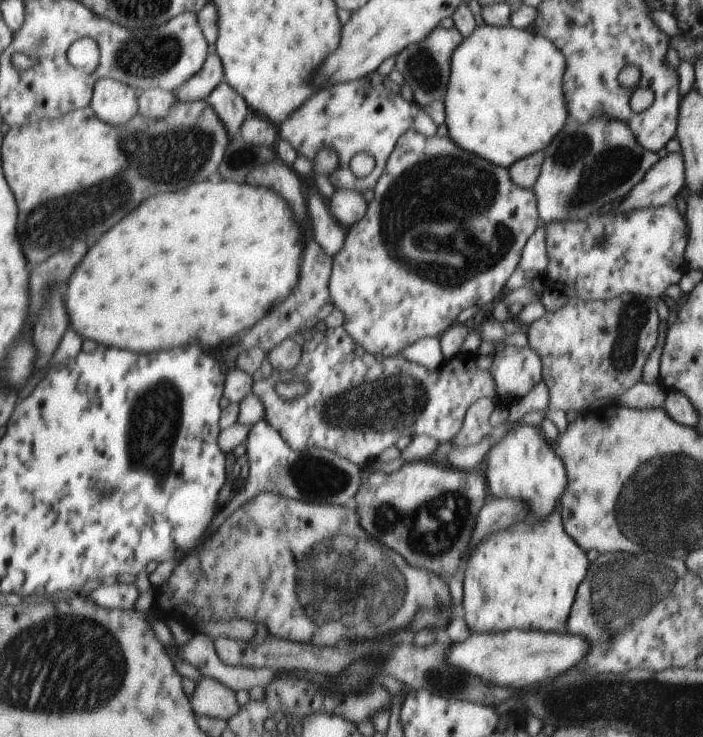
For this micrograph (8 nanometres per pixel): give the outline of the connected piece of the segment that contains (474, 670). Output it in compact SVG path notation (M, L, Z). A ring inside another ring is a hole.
M507 630L496 634L472 633L464 642L453 642L448 648L448 664L478 676L488 684L504 688L526 688L548 678L556 678L578 664L588 652L588 644L582 636L568 636L556 632L532 632L532 630Z

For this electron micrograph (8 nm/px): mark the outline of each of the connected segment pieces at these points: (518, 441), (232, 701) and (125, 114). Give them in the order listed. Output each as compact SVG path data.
M531 424L518 425L486 452L488 488L496 498L508 497L524 500L530 515L548 518L560 504L567 488L567 467L563 459L548 444L543 430Z
M204 676L196 684L194 695L191 698L192 706L199 716L211 716L230 721L242 710L236 693L236 690L228 688L220 680Z
M102 79L97 82L92 107L108 124L124 126L141 112L140 93L121 80Z

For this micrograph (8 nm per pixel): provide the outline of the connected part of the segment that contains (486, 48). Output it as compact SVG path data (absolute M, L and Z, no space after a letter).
M482 24L481 26L476 26L476 30L474 30L470 36L463 36L462 42L460 42L460 44L456 46L456 50L452 52L450 78L448 78L448 88L446 88L446 94L444 96L444 122L448 128L447 137L450 138L450 140L456 140L456 144L460 144L460 148L468 148L468 152L472 154L476 152L476 156L484 156L487 161L492 160L492 164L510 170L514 163L518 163L520 159L528 156L528 154L534 154L534 152L544 150L544 148L554 140L554 134L558 134L558 132L564 128L566 118L568 118L566 100L564 100L564 90L562 90L564 72L566 72L564 54L545 36L538 36L537 34L528 32L526 29L517 29L511 25L490 26Z

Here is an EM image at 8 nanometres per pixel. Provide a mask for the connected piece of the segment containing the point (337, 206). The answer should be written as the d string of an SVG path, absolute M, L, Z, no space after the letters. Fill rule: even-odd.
M354 189L337 190L329 204L334 216L349 230L366 216L368 210L366 200Z

